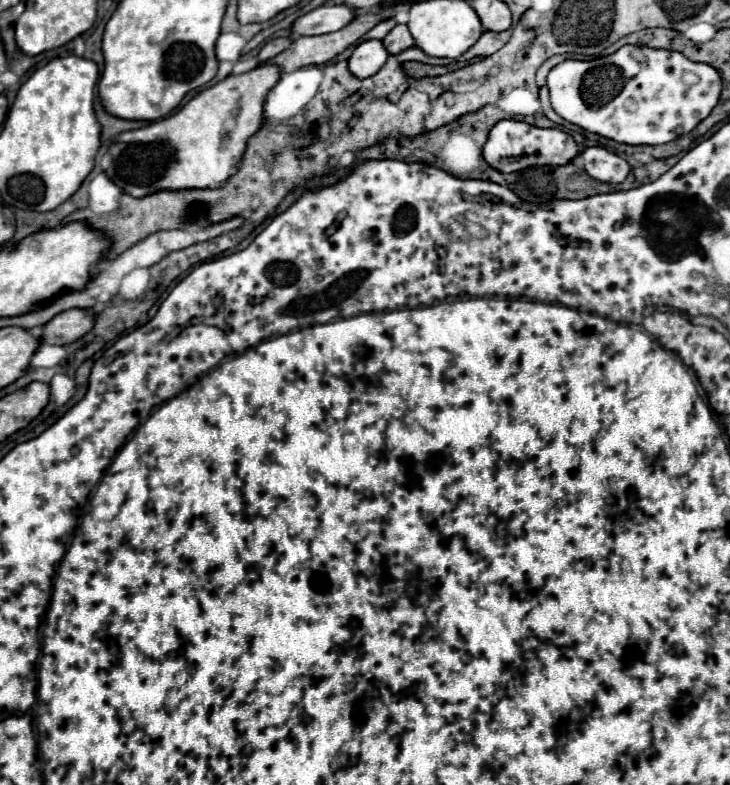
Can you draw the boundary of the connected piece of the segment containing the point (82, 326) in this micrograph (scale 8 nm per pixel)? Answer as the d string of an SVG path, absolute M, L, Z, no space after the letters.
M66 310L56 314L48 324L44 324L40 334L40 344L64 346L80 336L84 336L94 324L94 316L88 310Z

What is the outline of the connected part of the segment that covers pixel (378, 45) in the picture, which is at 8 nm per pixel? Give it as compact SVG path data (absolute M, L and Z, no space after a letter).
M368 40L368 42L362 42L354 48L354 52L348 60L348 70L356 78L368 78L384 66L386 58L388 58L388 52L382 46L382 42Z

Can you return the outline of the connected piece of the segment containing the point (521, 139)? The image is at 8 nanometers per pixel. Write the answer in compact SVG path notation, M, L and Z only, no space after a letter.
M500 120L490 130L482 156L486 164L498 172L514 172L514 168L544 166L554 162L570 162L570 134L558 128L536 128L518 120Z

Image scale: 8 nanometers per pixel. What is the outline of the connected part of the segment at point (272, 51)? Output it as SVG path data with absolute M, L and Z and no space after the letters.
M274 38L274 40L270 40L270 42L264 44L264 48L262 48L260 54L258 54L258 60L260 60L260 62L268 62L268 60L274 58L276 54L284 52L290 44L292 44L292 38Z

